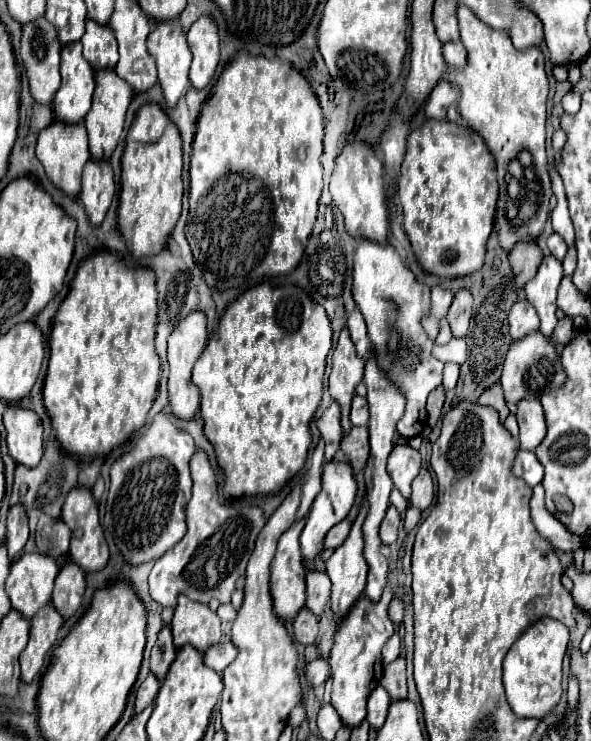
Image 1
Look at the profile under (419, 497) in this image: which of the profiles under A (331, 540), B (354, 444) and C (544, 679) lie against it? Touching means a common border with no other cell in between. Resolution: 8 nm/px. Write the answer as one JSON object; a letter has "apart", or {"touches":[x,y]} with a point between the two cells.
{"A":"apart","B":"apart","C":"apart"}

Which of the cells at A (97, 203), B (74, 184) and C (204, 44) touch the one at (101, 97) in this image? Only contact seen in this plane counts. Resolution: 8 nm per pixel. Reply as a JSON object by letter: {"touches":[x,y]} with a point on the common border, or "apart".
{"A":{"touches":[100,160]},"B":{"touches":[87,140]},"C":"apart"}

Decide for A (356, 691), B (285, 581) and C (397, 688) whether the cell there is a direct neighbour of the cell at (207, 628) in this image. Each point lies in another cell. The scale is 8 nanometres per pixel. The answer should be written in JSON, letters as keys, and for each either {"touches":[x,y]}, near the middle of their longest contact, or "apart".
{"A":"apart","B":"apart","C":"apart"}

